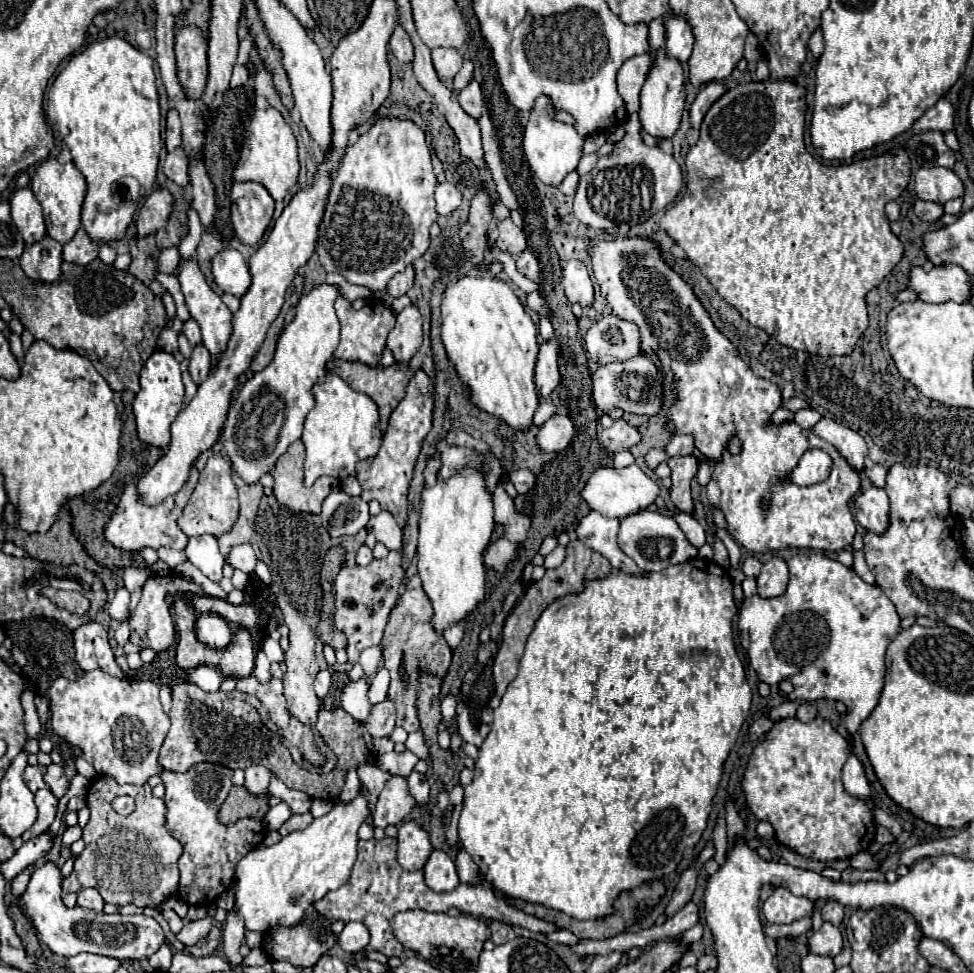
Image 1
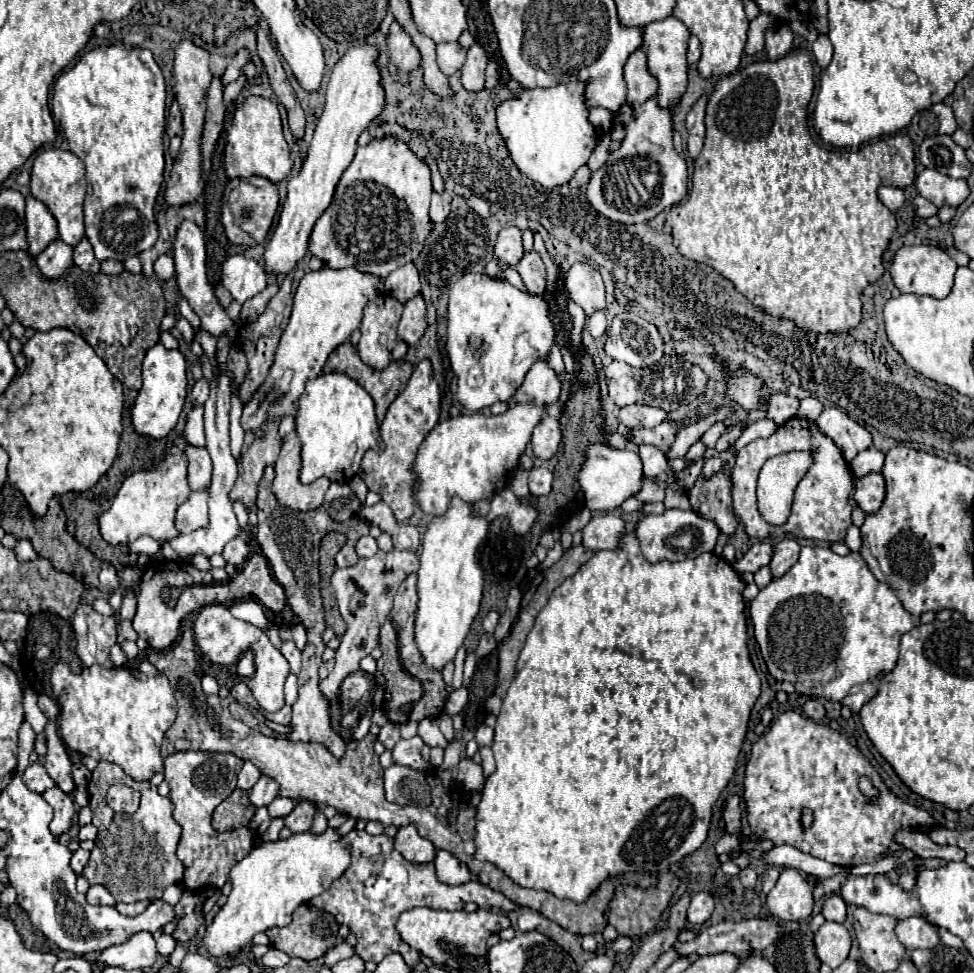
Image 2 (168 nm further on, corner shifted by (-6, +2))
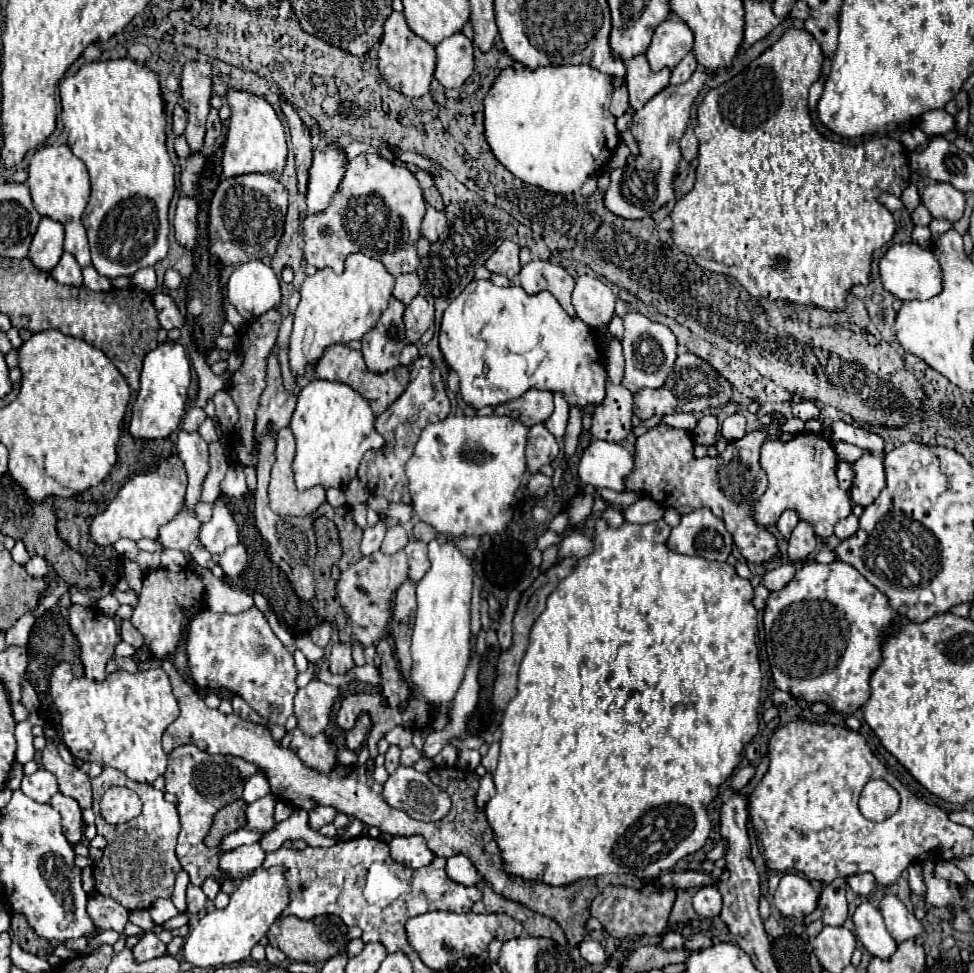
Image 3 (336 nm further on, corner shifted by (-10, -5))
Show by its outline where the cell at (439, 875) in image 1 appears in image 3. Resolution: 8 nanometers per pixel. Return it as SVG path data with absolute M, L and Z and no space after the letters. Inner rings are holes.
M456 854L456 856L448 858L446 872L454 882L458 882L462 886L474 886L478 882L478 872L464 854Z

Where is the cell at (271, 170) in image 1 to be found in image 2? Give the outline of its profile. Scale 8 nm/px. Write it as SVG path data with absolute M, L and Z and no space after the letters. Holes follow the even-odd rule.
M248 97L242 105L238 105L232 127L228 129L224 161L226 161L226 175L230 179L234 177L246 179L258 175L272 183L280 183L290 175L294 161L290 157L290 147L282 133L282 119L278 107L270 99Z

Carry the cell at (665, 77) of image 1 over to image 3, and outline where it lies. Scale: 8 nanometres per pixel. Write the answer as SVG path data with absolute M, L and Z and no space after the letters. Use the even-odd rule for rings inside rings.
M670 14L664 22L660 22L654 28L652 44L646 52L646 58L652 70L656 72L662 70L664 66L672 70L692 50L692 44L694 44L692 30L686 26L686 22Z

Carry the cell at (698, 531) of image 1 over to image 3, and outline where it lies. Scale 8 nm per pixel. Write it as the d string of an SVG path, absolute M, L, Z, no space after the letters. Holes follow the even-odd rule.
M640 498L624 510L624 518L634 524L650 524L660 520L662 516L664 508L658 502L652 502L652 498Z

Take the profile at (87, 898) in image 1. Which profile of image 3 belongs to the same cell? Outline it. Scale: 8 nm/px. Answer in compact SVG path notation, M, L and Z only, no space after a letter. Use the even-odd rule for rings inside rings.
M92 892L88 896L88 916L98 928L110 928L116 932L124 932L124 926L128 922L128 910L122 908L116 900L104 898L98 892Z

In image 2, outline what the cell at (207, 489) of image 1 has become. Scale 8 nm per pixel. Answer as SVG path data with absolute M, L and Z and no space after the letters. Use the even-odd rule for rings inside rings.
M210 487L194 491L178 507L176 529L180 533L190 533L190 531L196 531L196 529L208 525L208 491L210 491Z

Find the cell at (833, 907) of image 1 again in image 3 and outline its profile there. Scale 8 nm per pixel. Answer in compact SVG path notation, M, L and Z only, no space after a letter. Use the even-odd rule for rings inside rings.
M836 878L824 886L818 906L822 908L822 922L828 926L842 926L848 916L848 902L846 902L846 880Z

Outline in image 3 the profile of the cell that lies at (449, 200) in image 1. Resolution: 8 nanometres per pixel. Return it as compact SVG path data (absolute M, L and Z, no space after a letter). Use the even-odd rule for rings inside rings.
M428 208L426 214L424 214L424 218L422 218L422 228L420 228L422 238L426 238L426 240L430 240L430 242L436 242L438 236L442 234L444 224L446 224L444 214L438 212L438 210Z

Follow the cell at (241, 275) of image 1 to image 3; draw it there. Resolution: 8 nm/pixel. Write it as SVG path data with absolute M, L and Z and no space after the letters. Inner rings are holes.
M262 260L240 264L228 280L228 300L248 322L252 322L280 306L282 292L278 276Z

